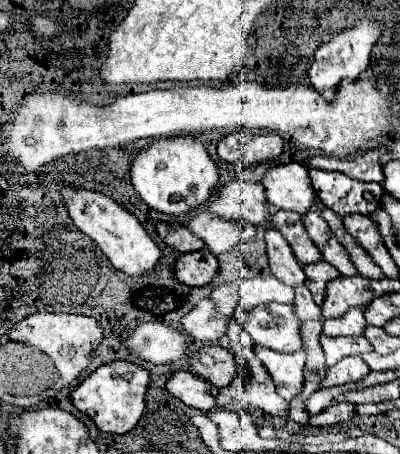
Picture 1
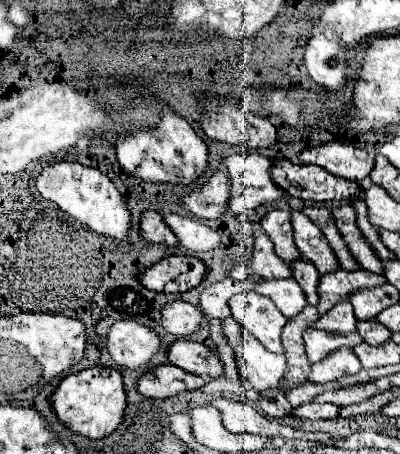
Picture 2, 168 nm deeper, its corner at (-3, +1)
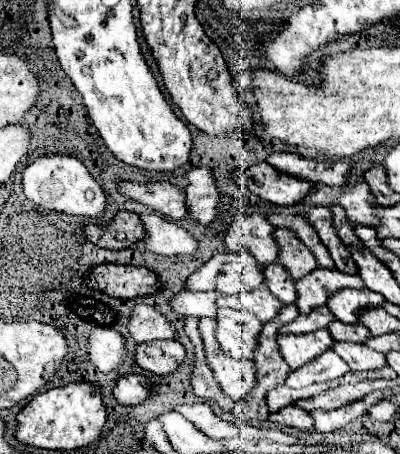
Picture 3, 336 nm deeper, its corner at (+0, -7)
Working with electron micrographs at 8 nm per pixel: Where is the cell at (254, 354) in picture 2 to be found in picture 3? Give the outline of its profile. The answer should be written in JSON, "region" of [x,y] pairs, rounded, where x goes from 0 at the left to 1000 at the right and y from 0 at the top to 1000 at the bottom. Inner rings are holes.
{"region":[[[500,700],[500,740],[510,749],[515,789],[550,855],[580,877],[605,881],[640,846],[645,846],[645,815],[635,793],[585,793],[560,784],[545,749],[540,749],[540,705],[535,700]]]}

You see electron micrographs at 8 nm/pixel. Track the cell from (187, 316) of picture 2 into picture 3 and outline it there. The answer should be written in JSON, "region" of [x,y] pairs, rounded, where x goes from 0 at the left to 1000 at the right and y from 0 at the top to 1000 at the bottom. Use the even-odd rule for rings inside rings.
{"region":[[[340,670],[325,700],[325,740],[340,753],[375,753],[375,749],[435,749],[440,731],[430,709],[400,692],[385,674]]]}

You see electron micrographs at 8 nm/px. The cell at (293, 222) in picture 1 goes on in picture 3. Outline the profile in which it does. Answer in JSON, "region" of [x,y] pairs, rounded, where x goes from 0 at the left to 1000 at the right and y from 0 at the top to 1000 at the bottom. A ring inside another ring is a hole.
{"region":[[[655,471],[590,476],[560,533],[580,555],[595,555],[600,546],[620,546],[630,564],[650,573],[650,581],[670,586],[690,577],[700,559],[700,542],[685,524],[685,507],[690,502]]]}

